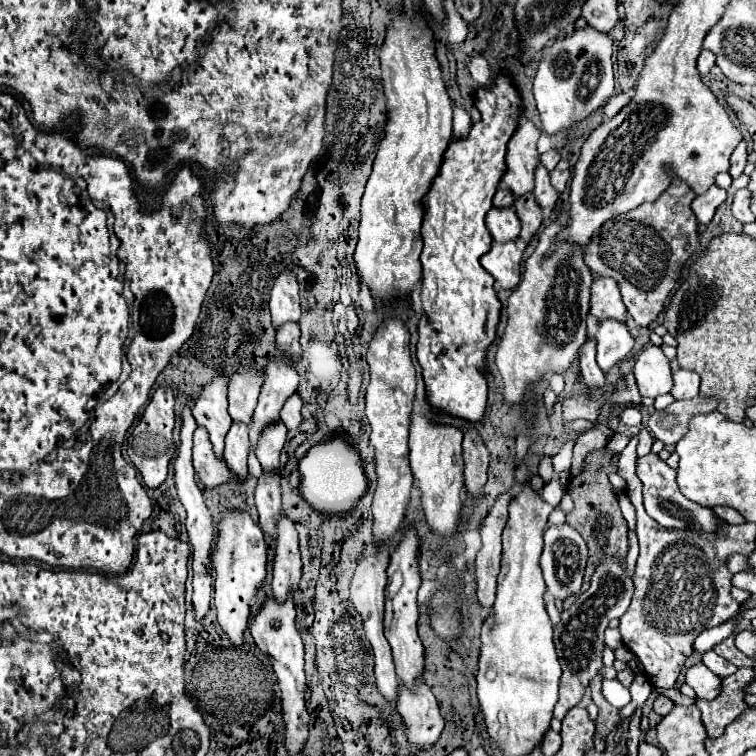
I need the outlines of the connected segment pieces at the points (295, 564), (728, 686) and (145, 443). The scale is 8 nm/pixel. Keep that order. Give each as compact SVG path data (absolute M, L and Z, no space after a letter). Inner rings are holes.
M283 513L281 521L277 521L277 537L273 541L275 557L273 557L273 597L283 601L285 595L299 583L301 579L301 555L297 545L297 529L293 521Z
M741 667L737 673L723 679L721 695L717 699L713 701L697 699L697 707L703 715L703 725L709 737L719 737L725 731L725 727L747 709L747 705L743 703L745 693L739 689L739 685L745 687L751 681L755 681L753 669Z
M159 387L147 409L143 411L137 427L133 429L133 441L131 447L127 449L127 455L131 459L131 463L135 465L135 469L141 473L143 483L149 489L157 489L165 479L167 479L167 467L171 457L175 455L175 441L173 441L173 425L175 425L175 411L173 411L175 399L173 399L173 391L169 387Z

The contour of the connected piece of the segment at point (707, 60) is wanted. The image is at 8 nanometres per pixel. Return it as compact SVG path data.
M703 51L701 55L699 55L699 59L697 59L697 69L699 69L699 73L701 75L705 75L705 73L709 73L709 69L715 65L715 55L711 53L711 51Z

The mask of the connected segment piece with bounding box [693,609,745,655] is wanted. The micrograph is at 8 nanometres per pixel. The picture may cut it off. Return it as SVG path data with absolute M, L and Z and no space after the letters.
M741 609L741 611L737 611L737 615L733 617L733 619L729 619L729 621L725 621L723 625L719 625L719 627L713 627L713 629L705 629L697 639L695 639L695 645L693 645L693 649L697 651L697 653L707 653L707 651L711 651L717 643L721 643L723 639L727 639L729 635L733 635L733 631L735 631L735 627L737 627L737 623L741 621L741 613L743 613L745 609Z

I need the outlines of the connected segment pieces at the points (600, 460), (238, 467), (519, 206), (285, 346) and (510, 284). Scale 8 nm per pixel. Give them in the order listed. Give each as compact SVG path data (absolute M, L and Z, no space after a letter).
M595 449L585 457L585 467L579 475L571 475L569 485L567 485L567 493L573 499L573 511L567 515L567 523L573 525L573 529L577 529L583 537L588 547L588 560L585 568L582 588L578 594L567 598L563 603L563 607L571 607L581 593L584 593L590 585L591 577L594 573L595 563L599 563L599 559L603 555L615 555L625 559L627 555L627 521L621 515L619 509L619 501L617 501L617 493L609 481L609 473L617 473L617 457L619 455L609 455L607 449Z
M233 423L225 437L225 453L223 453L229 469L243 479L247 475L247 457L249 457L249 427L241 423Z
M527 193L523 197L519 197L515 201L515 211L521 219L521 239L525 243L529 243L533 239L533 235L539 231L541 223L543 223L543 211L541 207L535 203L533 193Z
M289 321L289 323L281 325L281 329L277 329L277 347L291 361L295 361L301 355L299 333L301 333L299 323L293 323L293 321Z
M493 243L491 251L481 257L481 265L493 275L499 287L515 289L521 281L521 257L523 253L517 243Z

